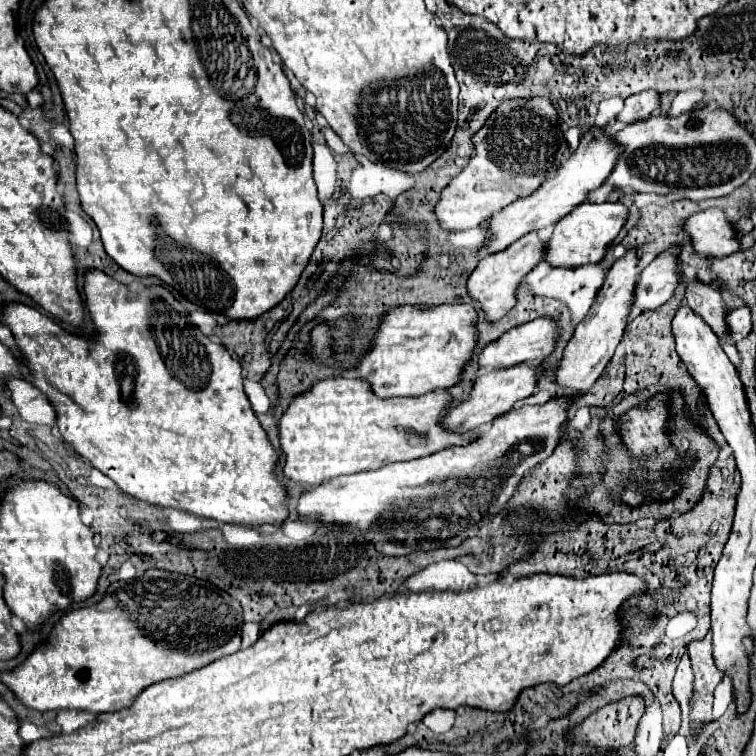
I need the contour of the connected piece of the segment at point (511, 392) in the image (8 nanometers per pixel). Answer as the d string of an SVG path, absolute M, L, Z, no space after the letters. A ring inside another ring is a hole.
M518 364L518 366L510 366L510 368L488 368L488 370L482 370L472 392L470 392L470 398L462 404L458 404L456 408L452 408L442 424L444 428L450 432L476 432L480 428L486 428L490 426L498 416L502 416L506 410L512 410L516 404L520 404L522 400L534 396L538 392L536 384L538 384L538 378L540 378L540 372L542 368L540 366L532 366L532 364Z

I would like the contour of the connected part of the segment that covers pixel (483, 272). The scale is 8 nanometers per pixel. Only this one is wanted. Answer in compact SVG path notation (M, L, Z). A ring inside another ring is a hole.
M528 232L514 244L510 244L506 250L500 250L496 254L490 254L482 258L476 266L476 270L468 278L468 292L472 298L476 298L482 304L482 310L486 312L488 320L500 320L508 310L516 304L516 294L522 278L544 260L546 256L546 242L538 238L536 232Z

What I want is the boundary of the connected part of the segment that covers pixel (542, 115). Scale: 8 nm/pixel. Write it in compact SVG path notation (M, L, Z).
M510 98L504 100L492 116L486 120L486 124L472 136L474 144L474 156L470 158L468 166L442 190L442 198L436 204L436 216L440 220L440 226L448 232L468 230L484 226L494 212L500 212L504 206L512 204L518 198L528 196L534 192L550 174L554 174L562 166L564 152L568 150L566 138L560 130L560 116L550 102L550 98Z

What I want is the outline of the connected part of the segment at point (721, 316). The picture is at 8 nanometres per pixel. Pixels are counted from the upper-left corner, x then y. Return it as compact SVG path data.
M690 280L686 284L686 302L692 308L692 312L702 316L702 320L712 328L712 332L718 338L730 334L726 332L726 306L718 290L714 290L708 284Z

